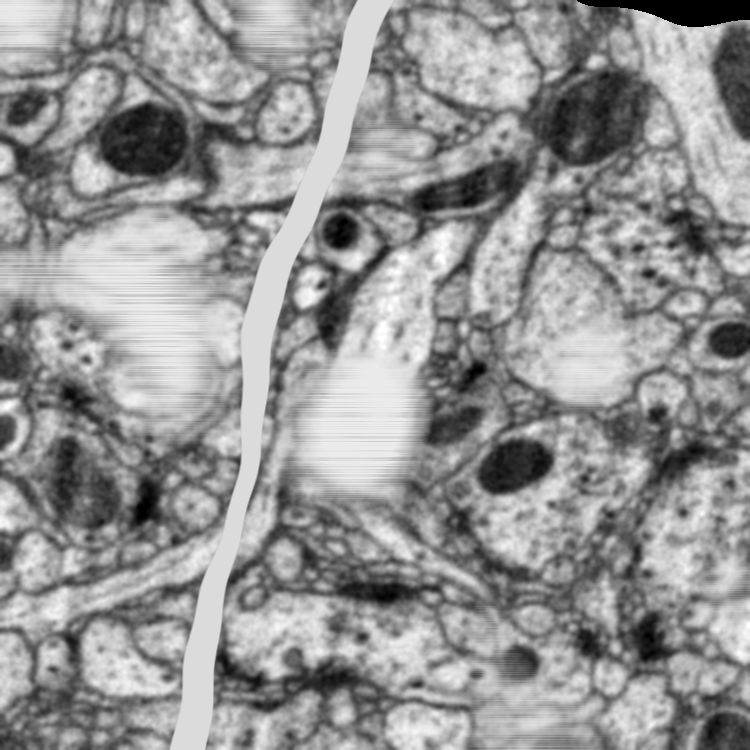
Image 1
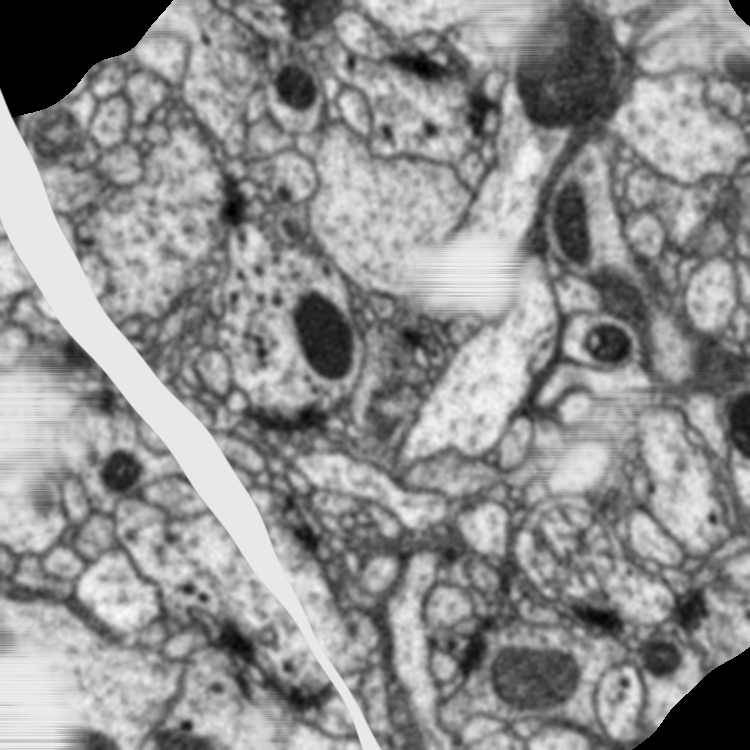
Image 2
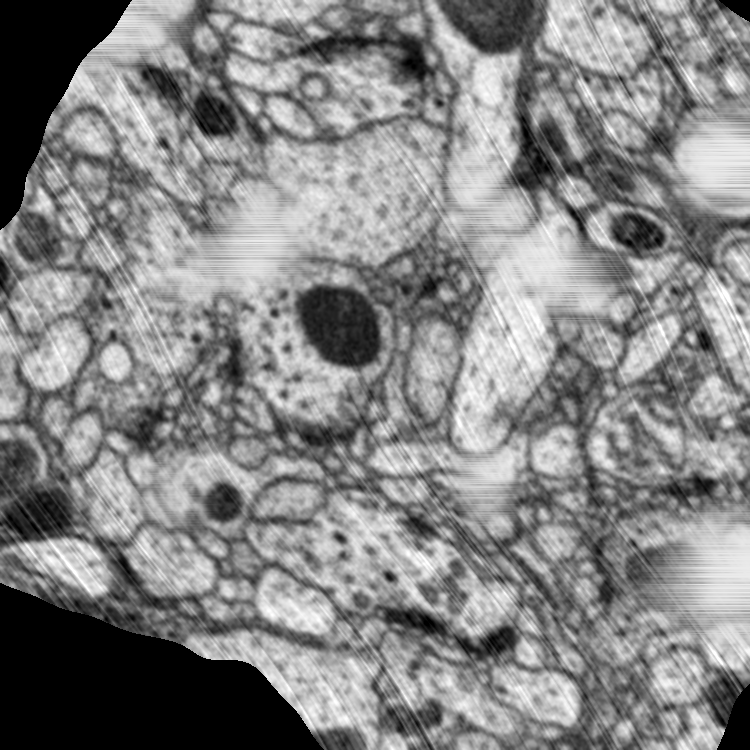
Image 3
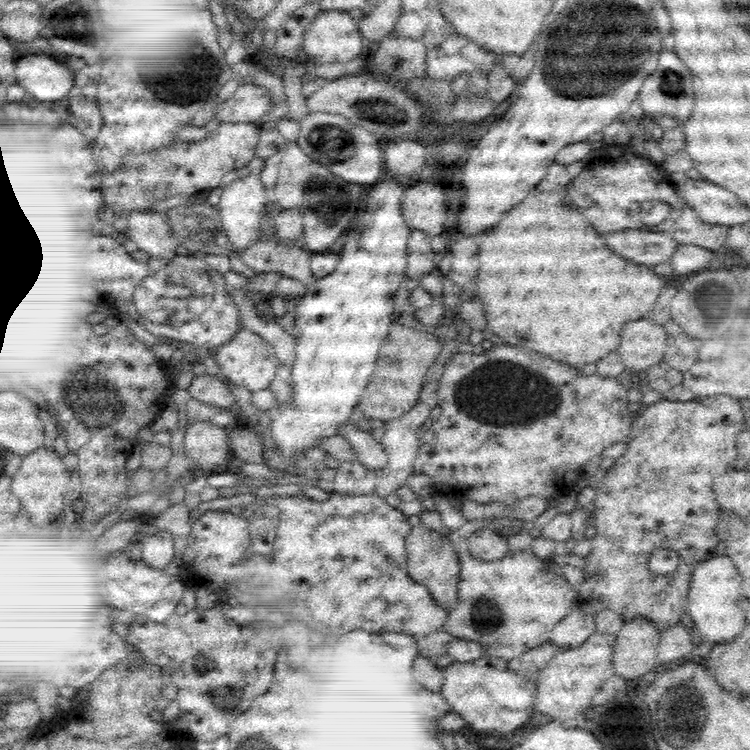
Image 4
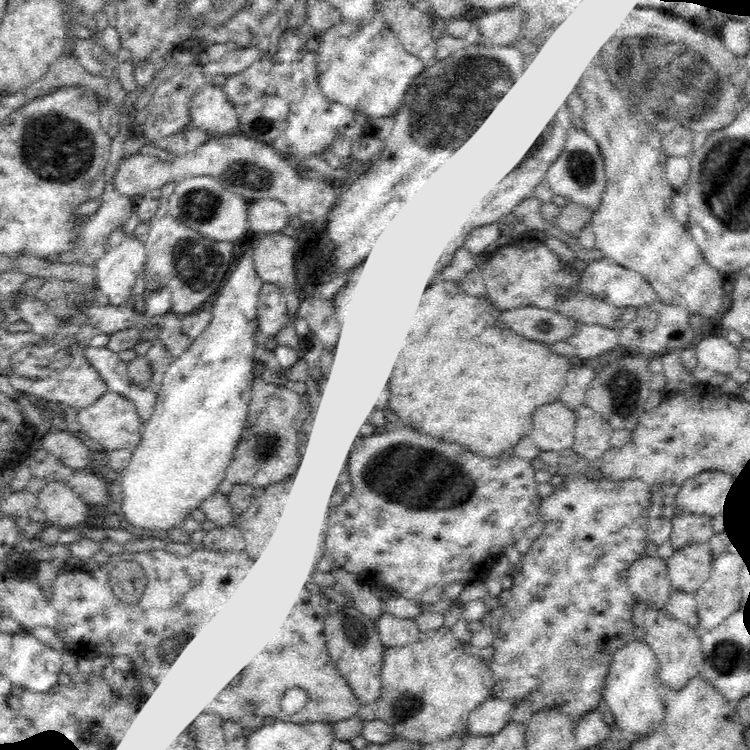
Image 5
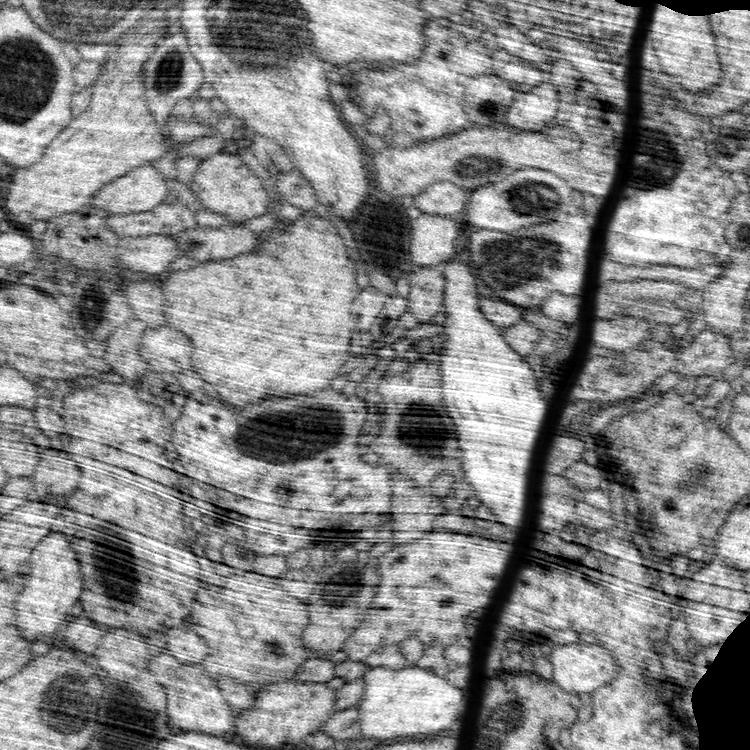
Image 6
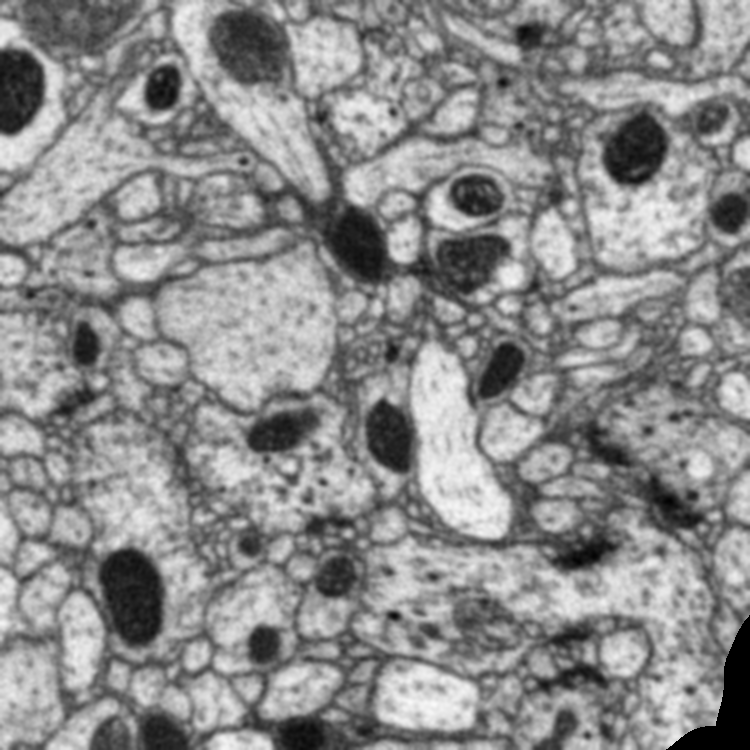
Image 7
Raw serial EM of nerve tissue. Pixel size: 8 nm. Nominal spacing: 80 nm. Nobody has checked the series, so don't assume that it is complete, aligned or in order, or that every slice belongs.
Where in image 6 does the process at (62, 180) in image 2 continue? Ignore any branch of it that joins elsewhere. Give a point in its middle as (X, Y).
(16, 535)

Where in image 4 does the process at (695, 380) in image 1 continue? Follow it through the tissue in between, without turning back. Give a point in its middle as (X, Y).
(682, 352)

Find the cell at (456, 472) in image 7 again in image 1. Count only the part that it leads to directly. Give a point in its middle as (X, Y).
(388, 337)

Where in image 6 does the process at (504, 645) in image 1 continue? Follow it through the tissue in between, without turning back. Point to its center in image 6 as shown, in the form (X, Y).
(252, 627)

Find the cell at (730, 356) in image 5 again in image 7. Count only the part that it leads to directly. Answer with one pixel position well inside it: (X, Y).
(4, 268)

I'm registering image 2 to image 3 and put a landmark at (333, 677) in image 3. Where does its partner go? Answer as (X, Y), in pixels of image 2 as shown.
(106, 683)

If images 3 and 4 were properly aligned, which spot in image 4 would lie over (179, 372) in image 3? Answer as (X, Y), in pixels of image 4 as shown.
(603, 527)

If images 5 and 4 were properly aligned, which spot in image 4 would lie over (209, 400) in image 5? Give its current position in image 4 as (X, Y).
(344, 343)

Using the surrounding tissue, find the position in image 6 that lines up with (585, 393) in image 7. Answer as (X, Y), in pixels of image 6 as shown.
(593, 396)

